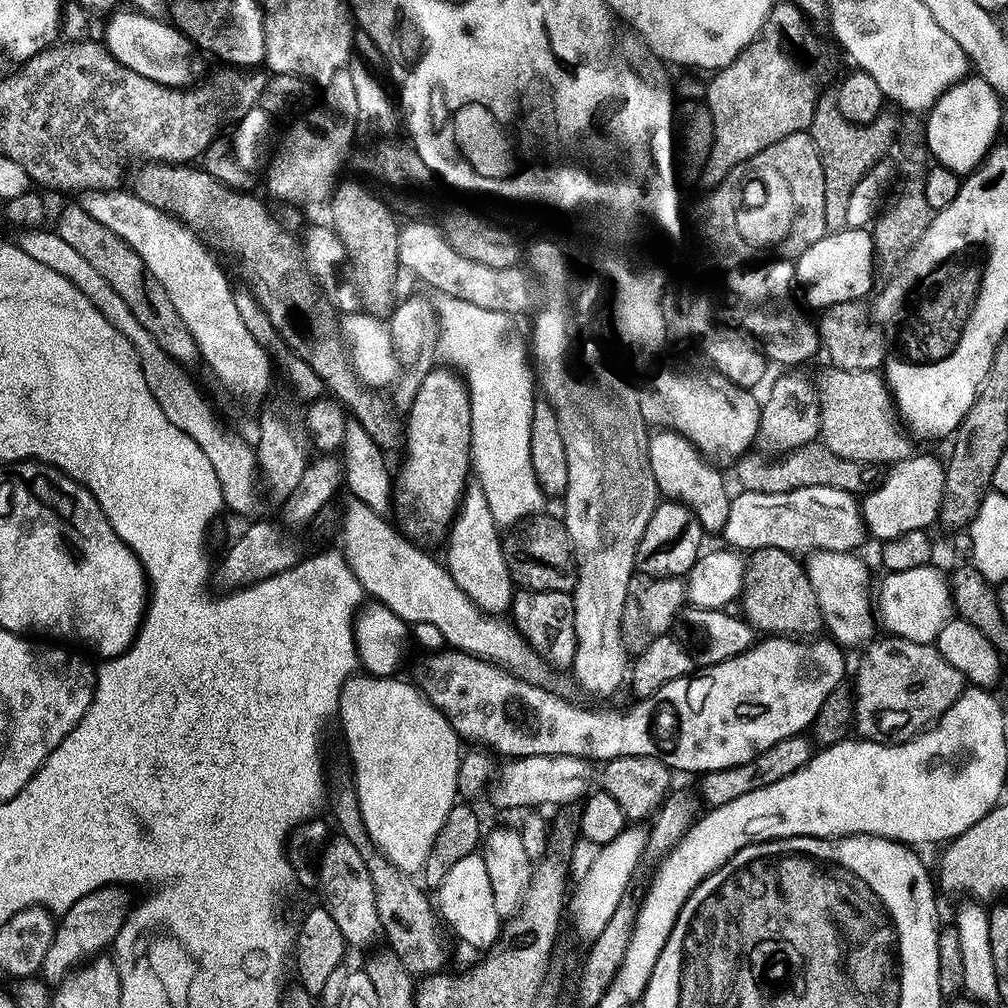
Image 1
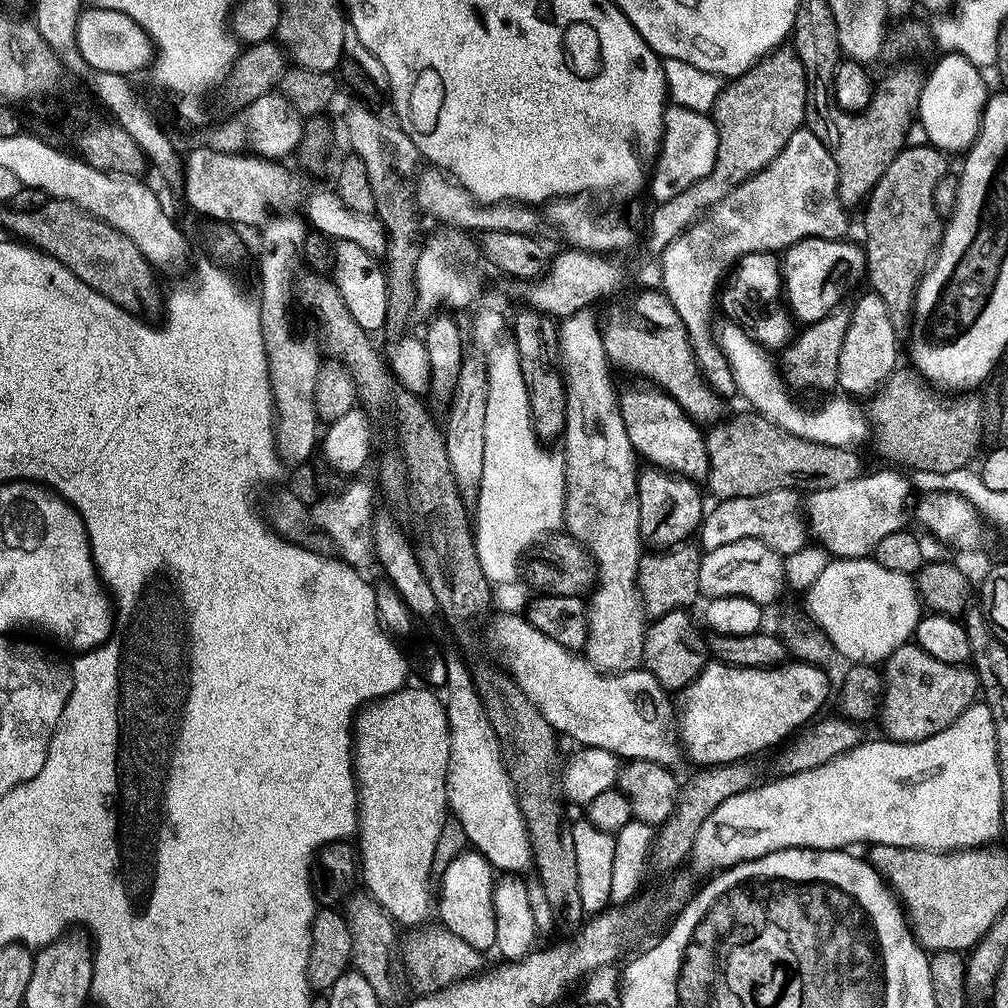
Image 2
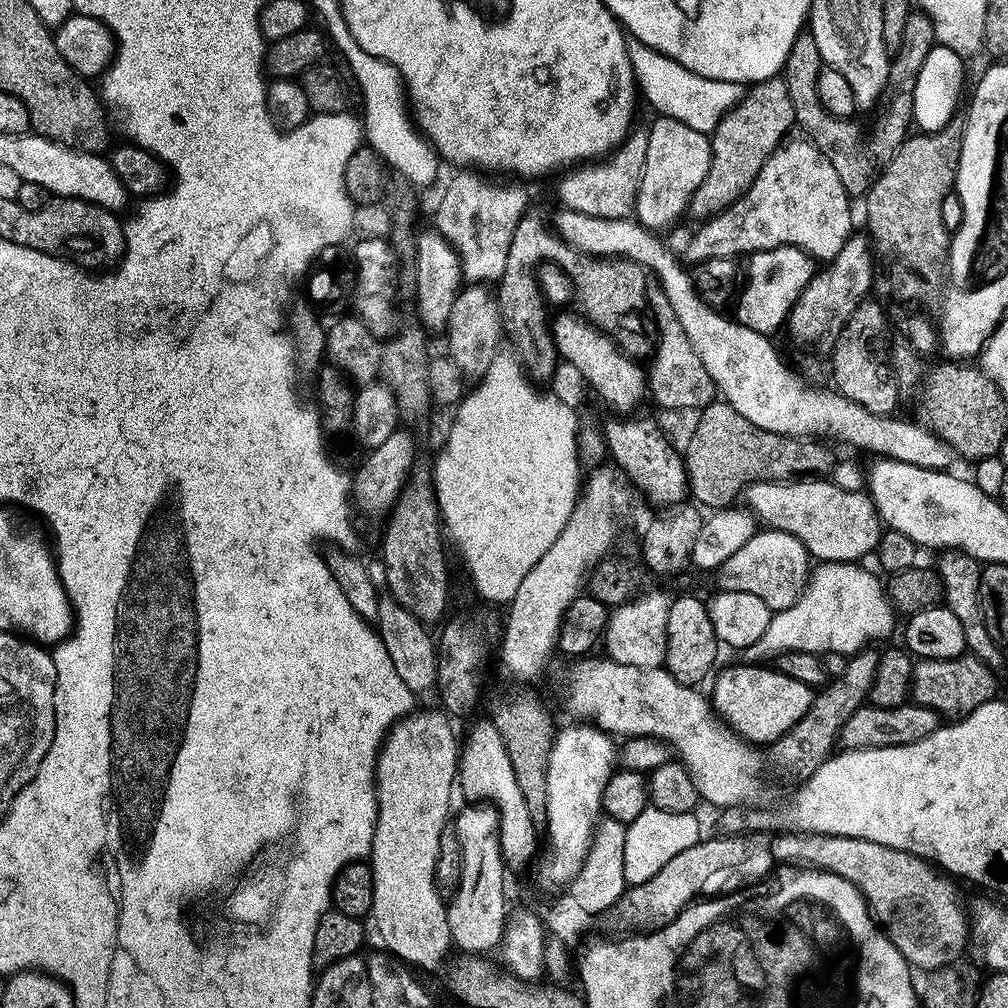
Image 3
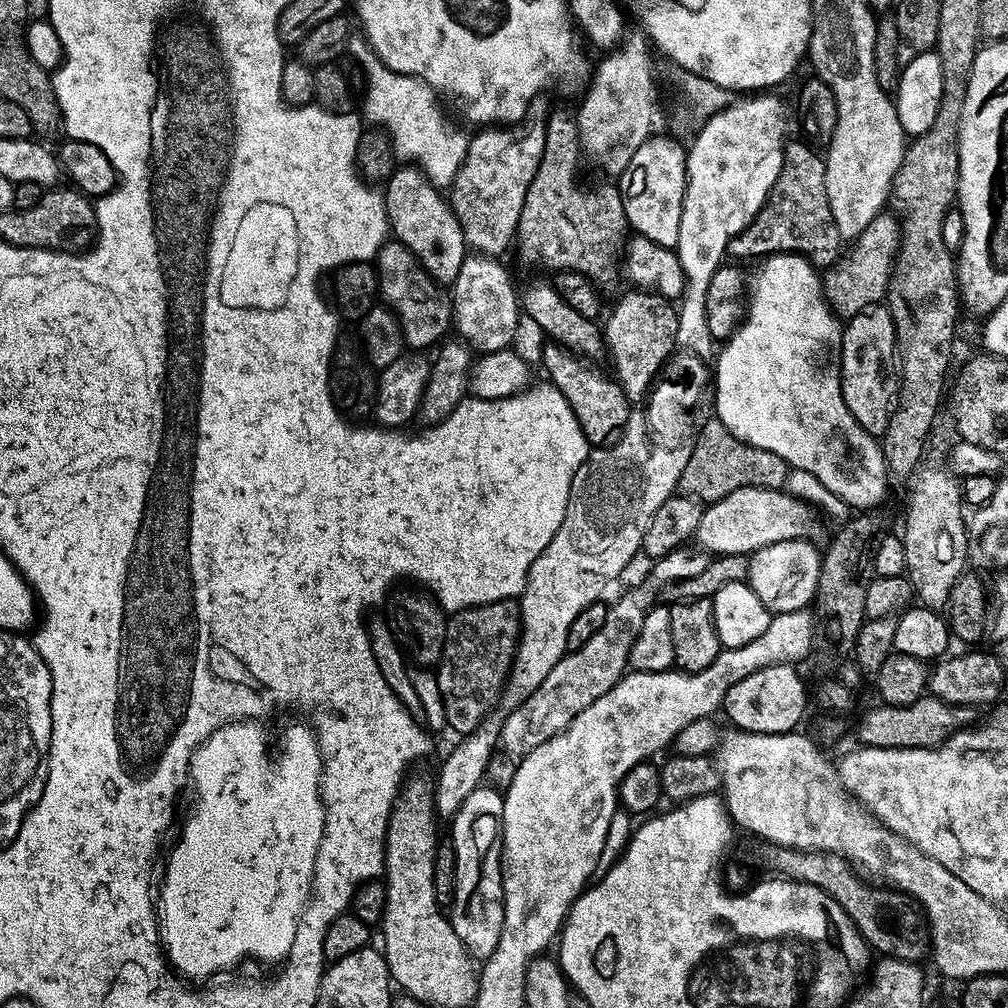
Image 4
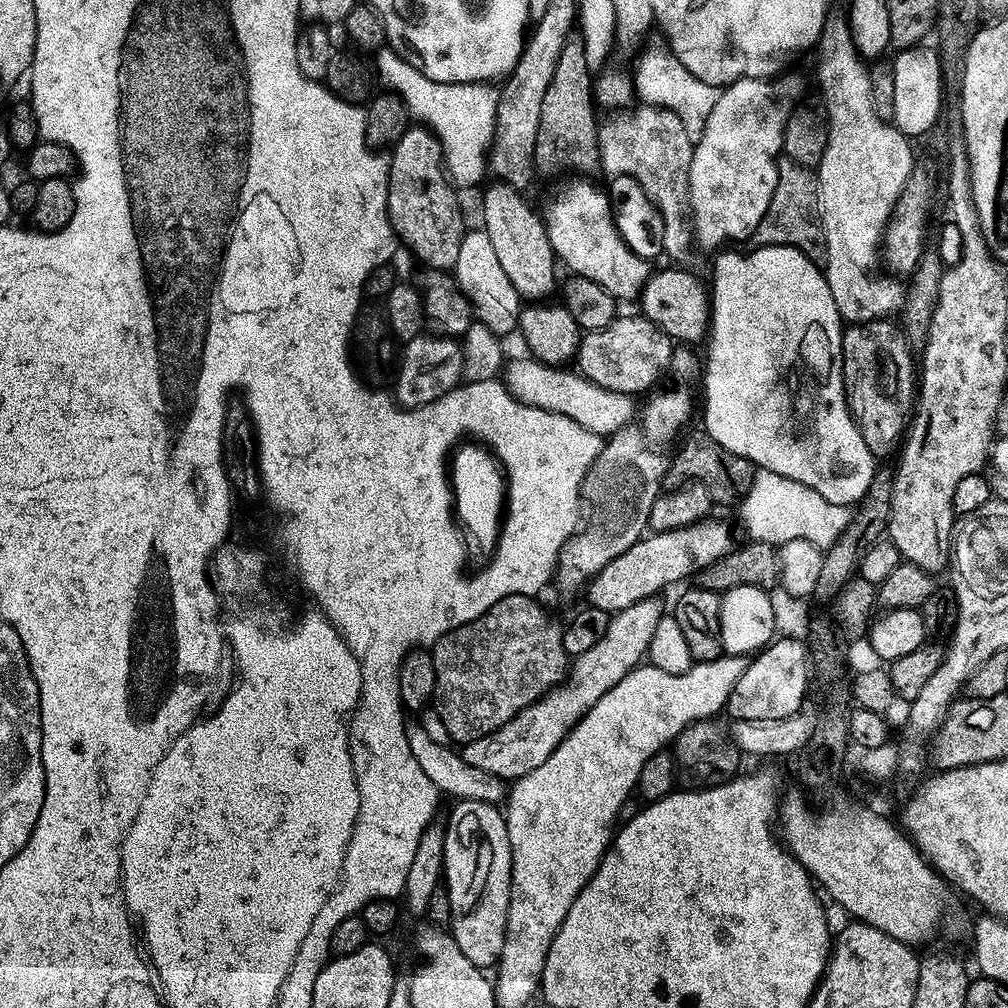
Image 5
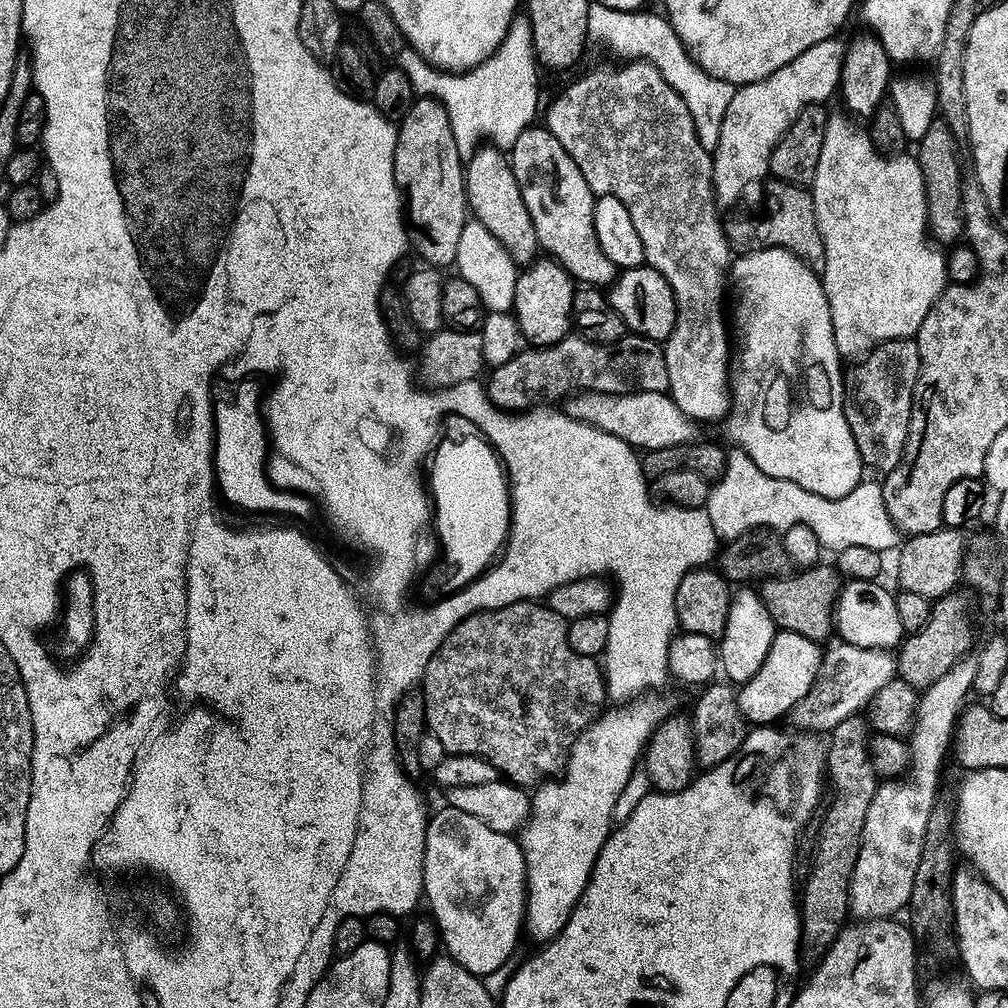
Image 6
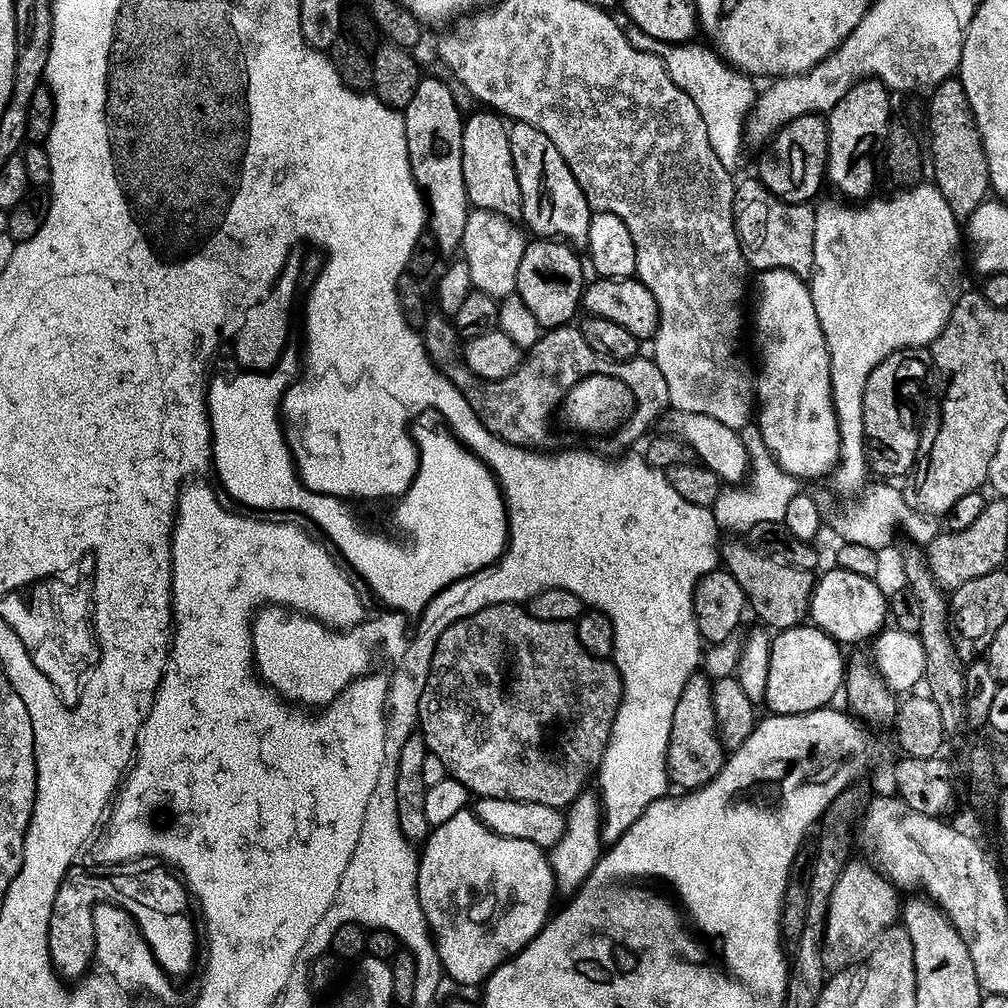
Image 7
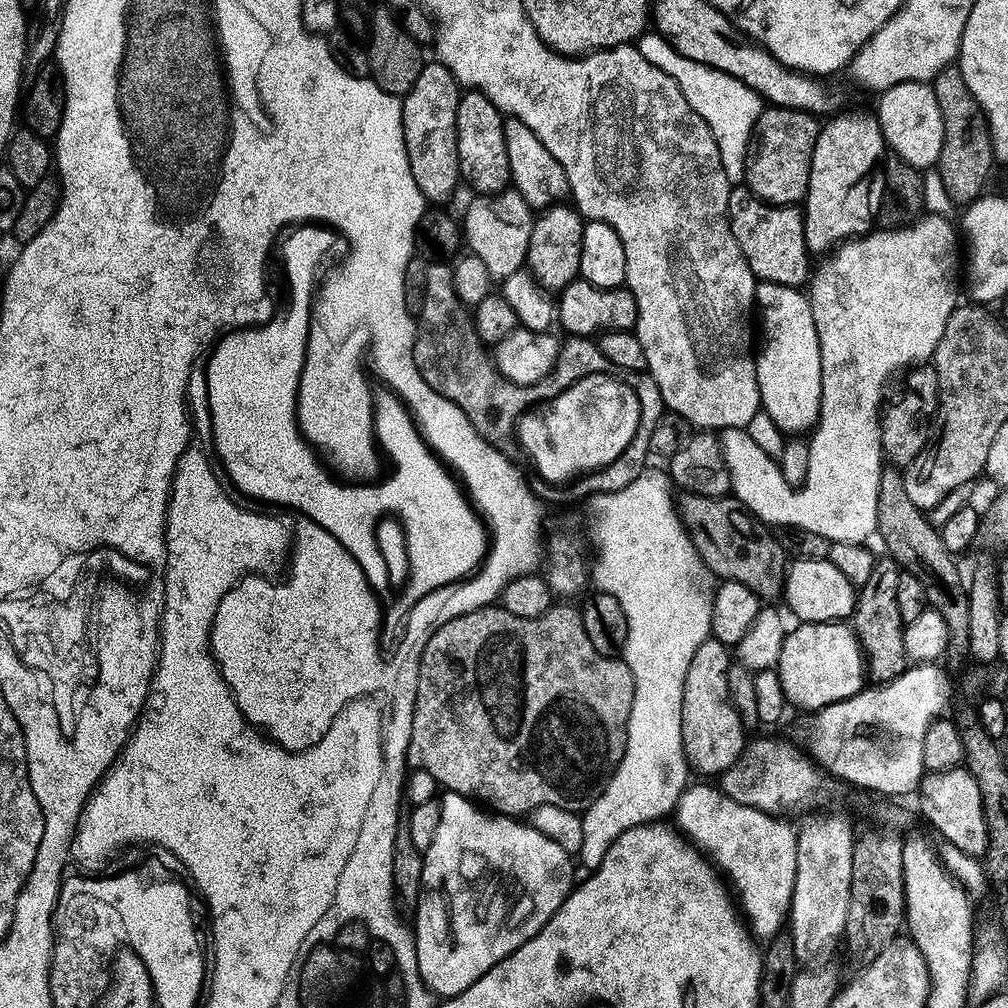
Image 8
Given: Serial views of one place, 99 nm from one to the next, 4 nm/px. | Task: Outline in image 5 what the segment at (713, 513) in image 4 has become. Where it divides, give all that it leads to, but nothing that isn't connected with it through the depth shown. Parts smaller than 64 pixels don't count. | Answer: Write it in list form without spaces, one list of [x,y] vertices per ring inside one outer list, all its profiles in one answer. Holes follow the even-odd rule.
[[[711,520],[691,524],[689,528],[645,535],[589,580],[586,585],[587,603],[609,614],[626,610],[642,599],[655,597],[659,588],[676,584],[687,576],[695,577],[703,568],[709,568],[714,562],[718,562],[718,558],[732,551],[734,541],[726,525]]]

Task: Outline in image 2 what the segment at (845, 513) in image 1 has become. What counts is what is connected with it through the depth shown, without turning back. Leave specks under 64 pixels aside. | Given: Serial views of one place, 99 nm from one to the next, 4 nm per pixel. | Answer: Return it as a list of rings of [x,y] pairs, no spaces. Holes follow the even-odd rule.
[[[780,488],[776,492],[767,492],[761,496],[747,496],[746,498],[730,498],[721,500],[716,509],[705,515],[699,529],[698,544],[701,549],[709,550],[726,546],[739,539],[760,539],[768,547],[772,547],[784,558],[790,558],[795,552],[804,548],[804,543],[810,540],[810,528],[805,517],[796,513],[795,491]]]

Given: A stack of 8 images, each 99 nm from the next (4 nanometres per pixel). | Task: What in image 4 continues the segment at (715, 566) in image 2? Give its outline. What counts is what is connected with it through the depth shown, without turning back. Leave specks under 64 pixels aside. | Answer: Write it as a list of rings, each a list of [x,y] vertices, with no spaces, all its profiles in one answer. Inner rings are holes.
[[[790,539],[751,553],[746,582],[771,614],[803,611],[815,601],[822,555],[816,546],[813,541]]]

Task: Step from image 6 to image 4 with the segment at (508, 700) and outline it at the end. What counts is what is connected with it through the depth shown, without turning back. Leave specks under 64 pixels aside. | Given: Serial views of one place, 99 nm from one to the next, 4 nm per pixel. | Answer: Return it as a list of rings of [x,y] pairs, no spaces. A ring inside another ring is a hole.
[[[515,599],[499,600],[477,608],[461,608],[447,617],[444,649],[440,663],[434,668],[438,687],[445,706],[447,727],[465,734],[473,732],[500,703],[500,695],[508,681],[512,660],[521,639],[520,605]]]

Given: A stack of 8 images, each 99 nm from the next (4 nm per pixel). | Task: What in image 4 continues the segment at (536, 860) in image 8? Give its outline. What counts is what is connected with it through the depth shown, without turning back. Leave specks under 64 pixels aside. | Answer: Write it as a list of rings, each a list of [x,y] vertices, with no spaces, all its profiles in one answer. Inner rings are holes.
[[[489,787],[473,790],[450,820],[450,841],[456,855],[456,895],[450,907],[452,929],[469,956],[480,962],[494,954],[504,917],[504,865],[500,847],[504,798],[495,787]]]

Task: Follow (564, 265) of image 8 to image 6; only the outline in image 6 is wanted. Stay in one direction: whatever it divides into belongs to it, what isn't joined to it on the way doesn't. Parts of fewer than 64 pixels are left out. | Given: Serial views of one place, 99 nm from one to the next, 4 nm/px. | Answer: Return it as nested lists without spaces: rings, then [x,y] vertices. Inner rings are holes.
[[[537,258],[517,275],[512,312],[520,335],[529,345],[545,348],[557,344],[573,331],[572,307],[577,285],[566,269],[553,258]]]

